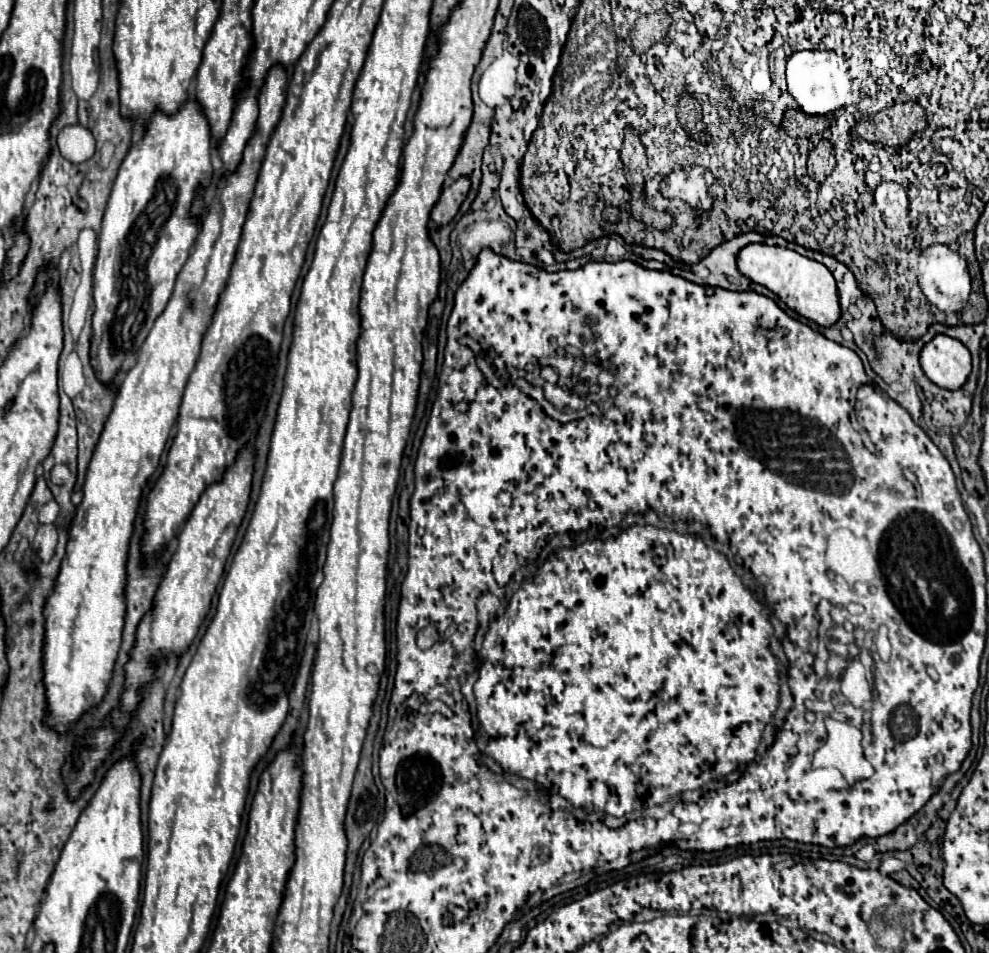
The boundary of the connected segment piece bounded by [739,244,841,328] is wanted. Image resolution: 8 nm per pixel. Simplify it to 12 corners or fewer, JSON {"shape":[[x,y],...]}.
{"shape":[[751,244],[739,270],[823,328],[841,318],[827,266]]}

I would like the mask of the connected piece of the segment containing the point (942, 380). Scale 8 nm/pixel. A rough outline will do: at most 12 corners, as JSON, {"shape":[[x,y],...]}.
{"shape":[[935,336],[921,350],[925,376],[945,390],[963,388],[969,350]]}

